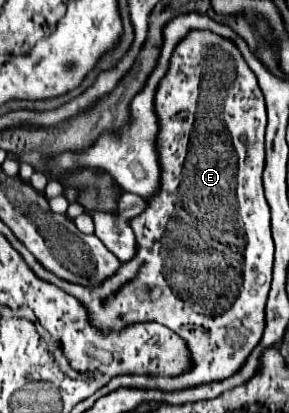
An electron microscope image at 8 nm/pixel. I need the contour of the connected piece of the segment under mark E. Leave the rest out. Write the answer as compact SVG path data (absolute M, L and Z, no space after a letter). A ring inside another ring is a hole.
M193 30L193 32L189 32L189 36L175 48L173 58L171 58L171 66L169 66L169 74L159 84L157 98L155 98L155 108L157 108L159 126L161 126L161 134L159 134L159 140L157 140L157 150L159 150L159 158L161 158L163 180L161 180L161 192L155 194L149 200L149 208L143 214L139 214L137 218L131 220L131 228L133 228L133 232L137 236L137 254L135 254L135 258L125 262L121 266L121 270L113 278L105 280L101 286L81 288L77 284L69 284L69 282L57 278L51 272L45 272L45 268L41 264L37 264L37 260L29 254L29 250L25 250L23 244L17 248L17 252L27 262L27 266L35 272L37 278L47 280L49 284L52 283L61 288L63 292L67 292L69 296L77 298L85 306L89 321L96 328L104 332L110 332L120 330L122 323L127 320L124 318L133 318L130 322L149 320L149 322L165 324L167 328L175 330L181 338L191 342L193 344L193 370L189 374L183 374L183 378L171 378L167 388L161 390L161 392L177 392L177 390L187 390L187 388L195 388L195 386L201 386L201 384L211 384L211 382L221 382L225 378L231 378L235 372L241 370L241 366L245 364L247 356L253 352L253 348L259 344L259 340L263 336L265 304L267 304L267 294L269 294L269 286L271 286L271 266L273 266L273 240L271 240L271 228L269 228L269 206L267 206L267 200L263 196L263 184L261 184L261 172L263 172L263 164L265 164L265 126L267 126L267 116L265 116L265 102L263 102L261 90L257 86L257 78L249 70L245 60L241 58L237 46L233 46L233 42L213 34L209 30ZM197 102L199 102L199 128L195 128Z

